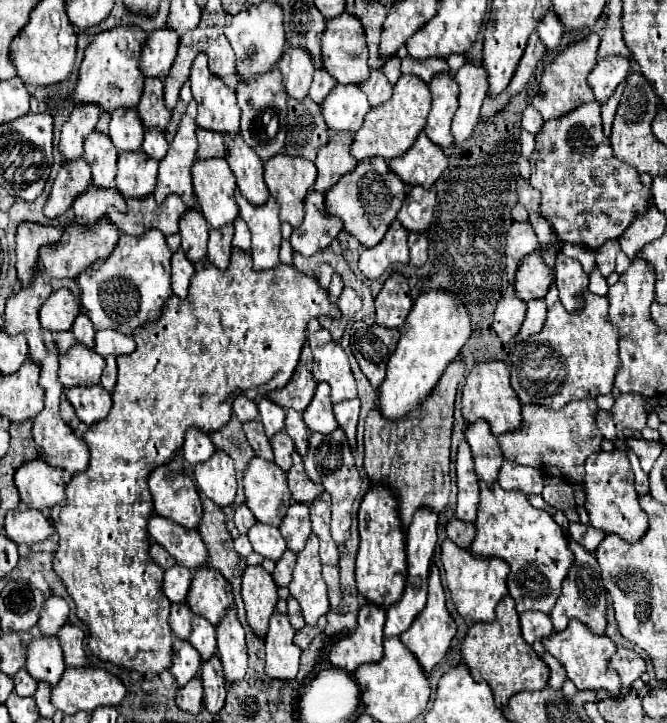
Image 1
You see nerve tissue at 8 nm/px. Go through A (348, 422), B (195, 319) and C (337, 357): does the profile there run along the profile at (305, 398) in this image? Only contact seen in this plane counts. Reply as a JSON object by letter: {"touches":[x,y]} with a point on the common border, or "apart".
{"A":"apart","B":{"touches":[292,373]},"C":{"touches":[312,362]}}

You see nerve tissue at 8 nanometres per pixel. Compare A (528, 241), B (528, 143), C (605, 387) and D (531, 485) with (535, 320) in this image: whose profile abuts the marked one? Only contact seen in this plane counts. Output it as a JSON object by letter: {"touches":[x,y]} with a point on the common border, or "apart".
{"A":"apart","B":"apart","C":{"touches":[538,331]},"D":"apart"}

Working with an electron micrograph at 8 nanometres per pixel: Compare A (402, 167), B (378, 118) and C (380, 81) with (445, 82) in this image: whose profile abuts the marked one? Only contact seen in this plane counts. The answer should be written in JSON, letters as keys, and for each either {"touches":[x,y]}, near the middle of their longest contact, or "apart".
{"A":{"touches":[433,142]},"B":{"touches":[430,106]},"C":"apart"}

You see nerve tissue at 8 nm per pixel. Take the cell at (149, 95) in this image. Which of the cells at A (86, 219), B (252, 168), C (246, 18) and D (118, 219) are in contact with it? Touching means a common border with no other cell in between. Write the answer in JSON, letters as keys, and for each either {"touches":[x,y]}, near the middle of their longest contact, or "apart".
{"A":"apart","B":"apart","C":"apart","D":"apart"}

